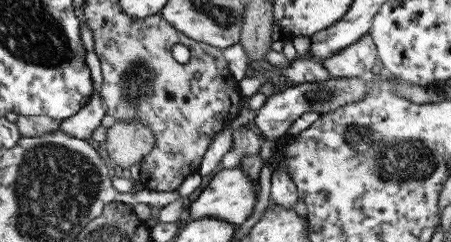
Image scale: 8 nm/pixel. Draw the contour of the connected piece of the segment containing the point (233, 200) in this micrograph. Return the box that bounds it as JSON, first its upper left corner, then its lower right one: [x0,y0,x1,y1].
[183,166,259,226]

